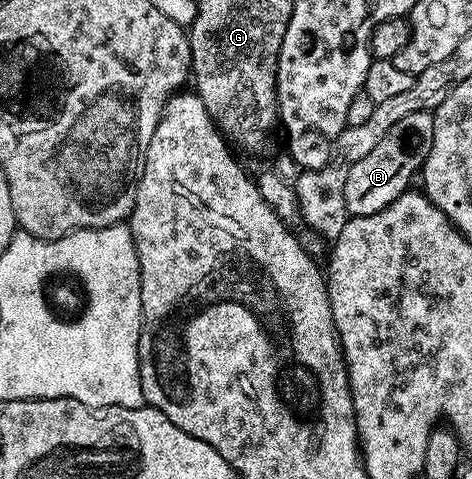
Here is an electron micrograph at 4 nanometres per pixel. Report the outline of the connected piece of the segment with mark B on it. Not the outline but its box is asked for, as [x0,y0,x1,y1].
[344,112,434,216]

